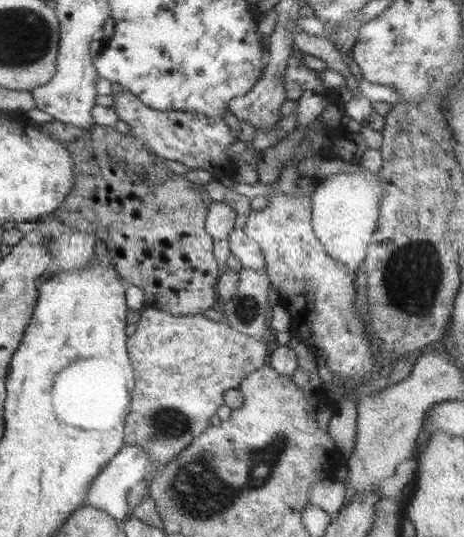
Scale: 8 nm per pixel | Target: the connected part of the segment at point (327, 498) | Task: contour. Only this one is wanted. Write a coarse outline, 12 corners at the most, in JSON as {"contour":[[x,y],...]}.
{"contour":[[314,483],[311,504],[336,517],[350,501],[345,483]]}

